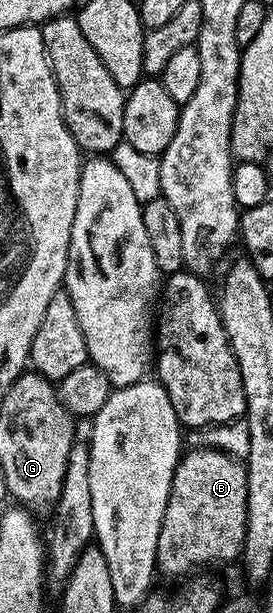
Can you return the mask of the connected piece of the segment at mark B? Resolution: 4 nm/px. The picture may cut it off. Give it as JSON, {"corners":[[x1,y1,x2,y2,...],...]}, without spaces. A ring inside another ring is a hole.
{"corners":[[203,446,193,447,193,452,185,451,181,455,178,466,174,470,174,478,170,486,170,498,166,502,166,514,162,518,162,530,158,534,158,554,156,555,156,571,164,576,184,576,188,578,193,575,195,568,204,568,207,564,228,564,232,559,241,555,244,546,244,535,246,534,246,470,243,463,237,457,220,452,217,448,205,448]]}

